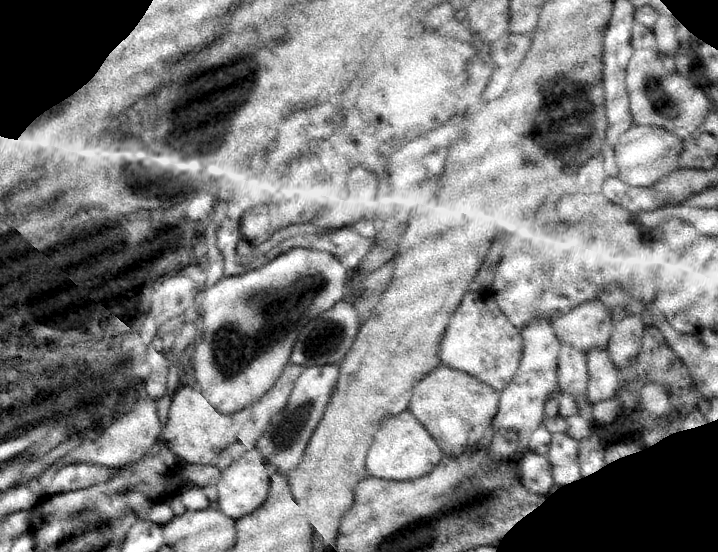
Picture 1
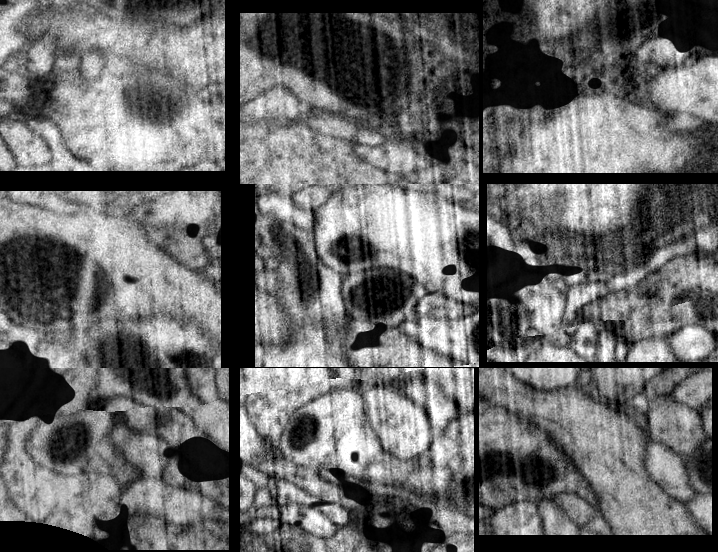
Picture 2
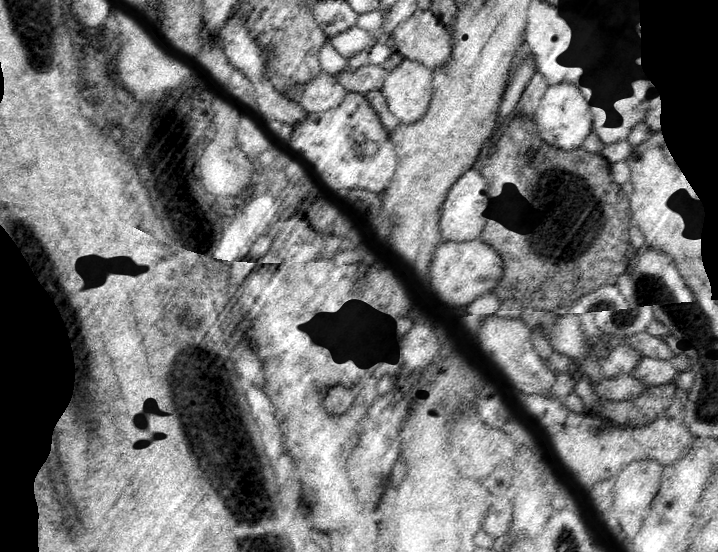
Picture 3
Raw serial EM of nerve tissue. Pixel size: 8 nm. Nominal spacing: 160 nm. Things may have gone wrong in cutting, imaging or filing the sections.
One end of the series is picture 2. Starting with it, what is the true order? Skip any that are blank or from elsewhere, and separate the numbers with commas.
2, 1, 3

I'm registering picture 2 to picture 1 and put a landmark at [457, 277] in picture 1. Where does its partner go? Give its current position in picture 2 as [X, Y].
[216, 346]

